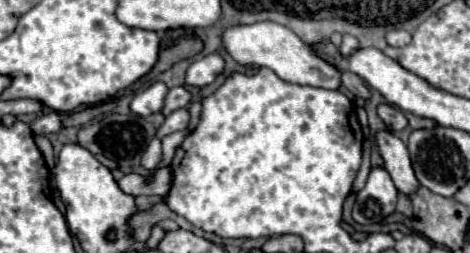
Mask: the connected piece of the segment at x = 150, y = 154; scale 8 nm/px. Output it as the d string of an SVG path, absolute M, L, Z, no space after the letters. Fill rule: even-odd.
M153 138L149 142L149 146L145 148L143 156L141 156L141 166L147 168L147 170L153 170L157 166L159 158L161 158L161 140L159 138Z

